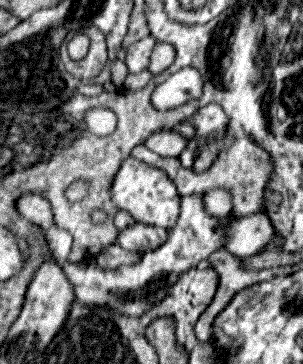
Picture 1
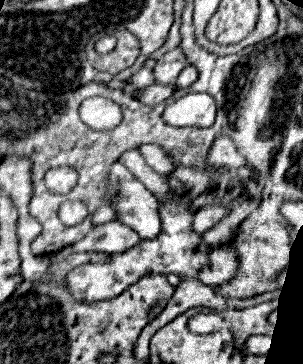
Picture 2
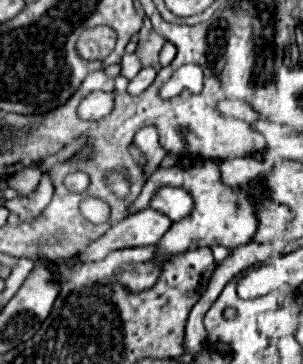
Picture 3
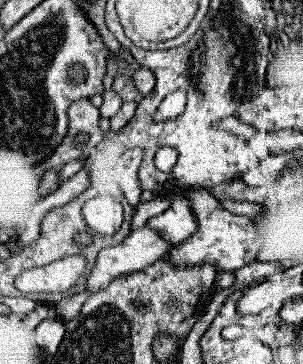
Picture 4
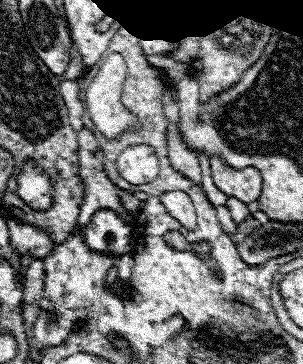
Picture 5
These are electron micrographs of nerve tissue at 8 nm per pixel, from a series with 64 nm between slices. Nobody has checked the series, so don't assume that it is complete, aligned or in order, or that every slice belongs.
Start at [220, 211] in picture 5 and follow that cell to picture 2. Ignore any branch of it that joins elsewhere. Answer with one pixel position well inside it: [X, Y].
[160, 92]

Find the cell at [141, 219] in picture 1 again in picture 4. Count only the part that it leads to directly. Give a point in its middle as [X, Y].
[178, 224]

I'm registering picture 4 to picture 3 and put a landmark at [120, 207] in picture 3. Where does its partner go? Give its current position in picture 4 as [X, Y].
[108, 234]

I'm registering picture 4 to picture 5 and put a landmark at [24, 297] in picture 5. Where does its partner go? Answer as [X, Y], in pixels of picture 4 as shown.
[275, 272]

